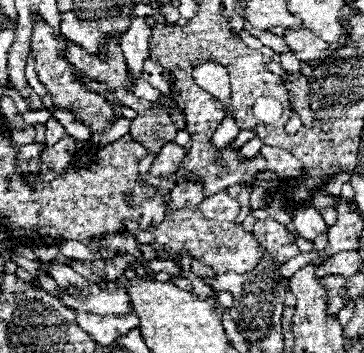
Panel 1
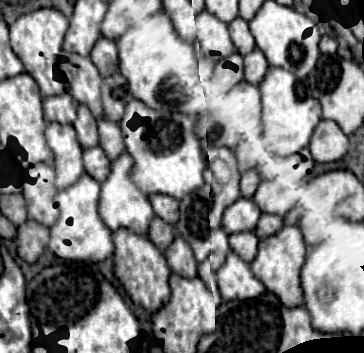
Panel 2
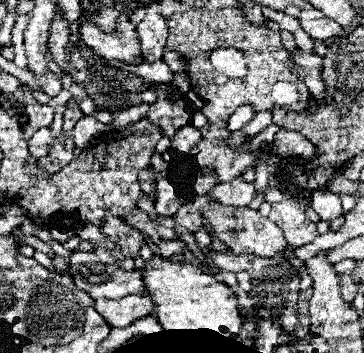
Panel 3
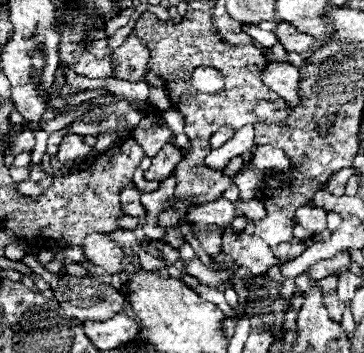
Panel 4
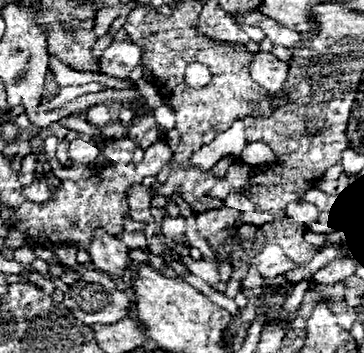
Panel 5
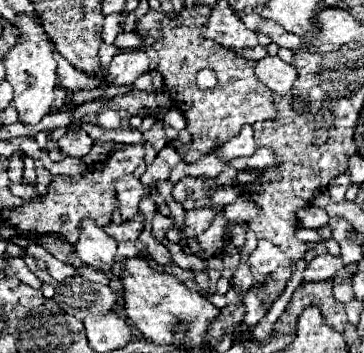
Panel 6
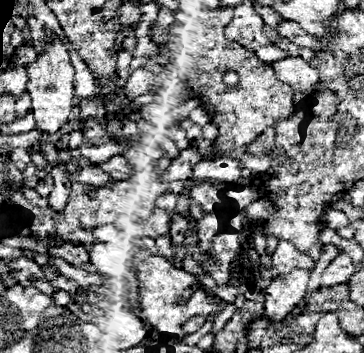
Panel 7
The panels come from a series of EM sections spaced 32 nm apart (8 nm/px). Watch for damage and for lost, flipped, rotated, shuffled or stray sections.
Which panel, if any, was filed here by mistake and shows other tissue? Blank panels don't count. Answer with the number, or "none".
2

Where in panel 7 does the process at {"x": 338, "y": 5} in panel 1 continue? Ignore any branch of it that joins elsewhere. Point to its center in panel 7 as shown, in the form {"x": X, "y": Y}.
{"x": 316, "y": 9}

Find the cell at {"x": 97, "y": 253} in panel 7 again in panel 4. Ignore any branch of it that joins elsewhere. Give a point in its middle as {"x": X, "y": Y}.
{"x": 99, "y": 249}

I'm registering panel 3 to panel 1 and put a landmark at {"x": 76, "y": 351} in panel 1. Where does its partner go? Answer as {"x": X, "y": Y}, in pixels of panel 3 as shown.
{"x": 93, "y": 333}

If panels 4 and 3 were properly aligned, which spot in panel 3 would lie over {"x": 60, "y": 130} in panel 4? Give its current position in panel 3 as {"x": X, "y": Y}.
{"x": 78, "y": 108}

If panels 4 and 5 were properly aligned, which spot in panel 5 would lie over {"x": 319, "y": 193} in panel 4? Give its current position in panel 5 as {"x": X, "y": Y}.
{"x": 310, "y": 189}

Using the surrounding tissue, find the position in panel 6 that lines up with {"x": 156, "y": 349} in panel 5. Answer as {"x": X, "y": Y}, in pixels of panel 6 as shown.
{"x": 147, "y": 345}

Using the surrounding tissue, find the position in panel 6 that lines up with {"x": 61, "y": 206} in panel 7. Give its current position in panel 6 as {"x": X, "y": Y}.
{"x": 44, "y": 199}

